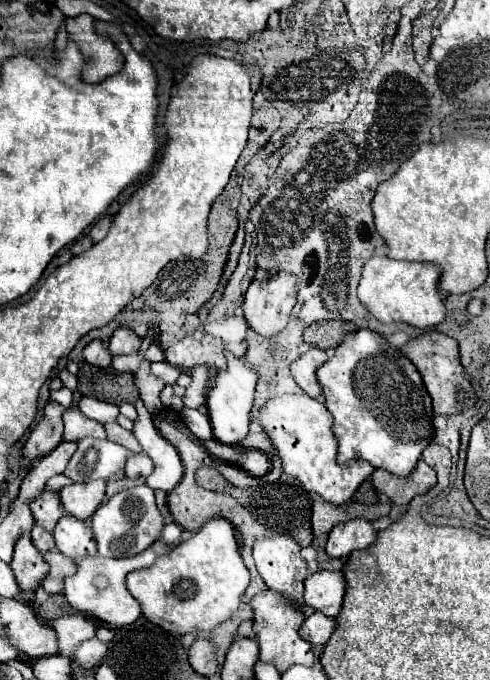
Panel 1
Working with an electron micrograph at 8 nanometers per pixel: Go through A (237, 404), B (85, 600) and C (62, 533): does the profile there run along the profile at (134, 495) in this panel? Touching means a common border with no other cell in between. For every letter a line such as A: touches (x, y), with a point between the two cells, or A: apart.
A: apart
B: touches (129, 556)
C: touches (93, 537)

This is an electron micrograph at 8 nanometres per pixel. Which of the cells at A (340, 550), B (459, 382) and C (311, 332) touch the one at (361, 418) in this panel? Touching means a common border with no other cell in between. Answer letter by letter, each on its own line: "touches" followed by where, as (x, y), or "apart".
A: apart
B: touches (421, 379)
C: touches (344, 337)

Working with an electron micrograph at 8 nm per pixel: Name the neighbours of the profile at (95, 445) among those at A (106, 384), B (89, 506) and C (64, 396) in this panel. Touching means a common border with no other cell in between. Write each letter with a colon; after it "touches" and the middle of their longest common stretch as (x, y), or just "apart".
A: apart
B: touches (89, 481)
C: apart

